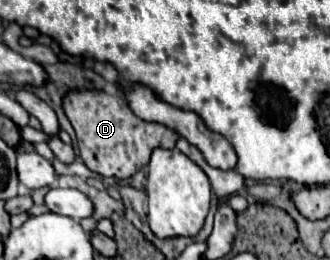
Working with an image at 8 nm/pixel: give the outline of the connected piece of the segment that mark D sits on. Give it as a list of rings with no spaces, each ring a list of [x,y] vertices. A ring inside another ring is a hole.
[[[74,90],[64,100],[64,112],[76,130],[84,164],[92,172],[118,180],[130,178],[136,170],[146,166],[154,148],[174,148],[174,142],[178,140],[176,132],[162,124],[140,120],[122,96],[110,96],[108,92]]]

